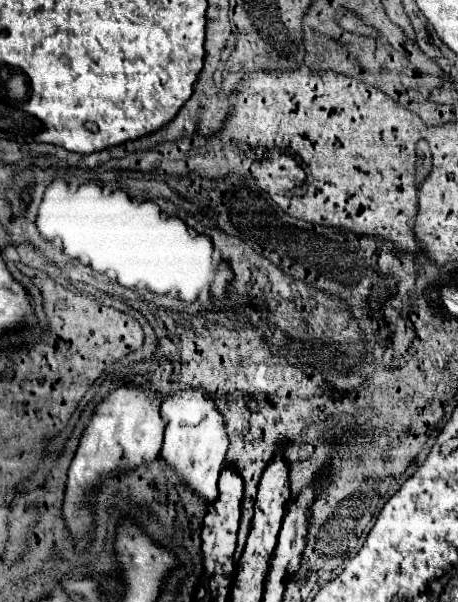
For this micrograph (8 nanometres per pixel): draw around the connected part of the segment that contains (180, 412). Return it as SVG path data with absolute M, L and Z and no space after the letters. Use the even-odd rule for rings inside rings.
M203 388L173 390L161 404L161 416L167 418L161 456L169 466L175 468L191 490L207 498L207 502L213 502L217 498L217 480L225 462L229 440L225 432L227 422L215 408L211 392Z

